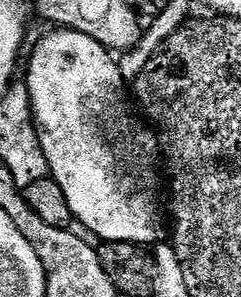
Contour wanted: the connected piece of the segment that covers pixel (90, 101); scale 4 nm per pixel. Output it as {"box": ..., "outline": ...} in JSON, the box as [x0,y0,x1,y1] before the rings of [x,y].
{"box":[24,28,164,248],"outline":[[[54,28],[51,34],[44,35],[35,44],[34,51],[30,54],[30,67],[26,70],[24,81],[30,93],[30,103],[32,104],[32,112],[34,113],[34,125],[38,128],[38,139],[42,145],[44,156],[48,160],[50,177],[54,178],[56,184],[60,184],[60,188],[64,191],[64,196],[68,199],[68,208],[73,212],[77,225],[87,226],[98,237],[98,240],[102,242],[133,242],[135,246],[149,248],[150,245],[153,247],[155,244],[163,241],[162,210],[164,214],[164,206],[163,203],[162,206],[158,203],[158,174],[154,171],[154,165],[157,162],[159,165],[160,162],[158,135],[141,117],[138,119],[130,111],[131,99],[128,97],[127,87],[126,90],[122,87],[122,74],[118,71],[118,66],[114,63],[114,58],[115,55],[96,40],[92,40],[92,36],[88,36],[79,30]]]}

